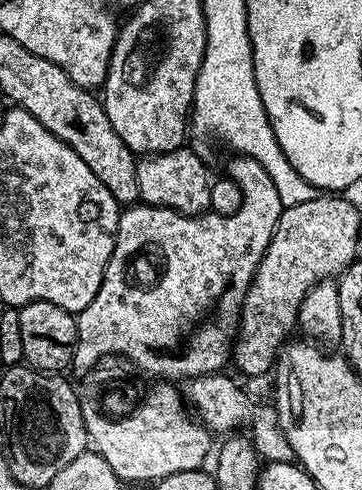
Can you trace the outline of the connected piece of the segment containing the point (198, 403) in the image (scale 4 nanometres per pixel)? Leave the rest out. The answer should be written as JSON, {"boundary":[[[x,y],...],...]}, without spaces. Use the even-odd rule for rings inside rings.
{"boundary":[[[225,372],[212,373],[208,377],[192,377],[185,382],[184,400],[196,414],[199,421],[210,430],[211,434],[230,435],[235,431],[242,431],[247,425],[250,442],[258,452],[263,462],[295,460],[292,447],[278,425],[277,412],[265,409],[262,405],[253,405],[250,397],[230,377],[225,377]],[[270,412],[270,413],[269,413]]]}

